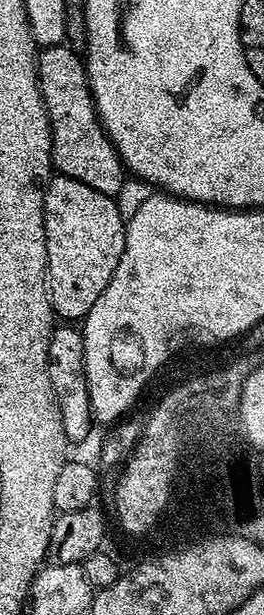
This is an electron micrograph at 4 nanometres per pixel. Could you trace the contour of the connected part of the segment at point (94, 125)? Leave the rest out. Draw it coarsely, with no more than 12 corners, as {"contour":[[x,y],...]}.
{"contour":[[83,57],[36,59],[61,175],[117,197],[128,172]]}

